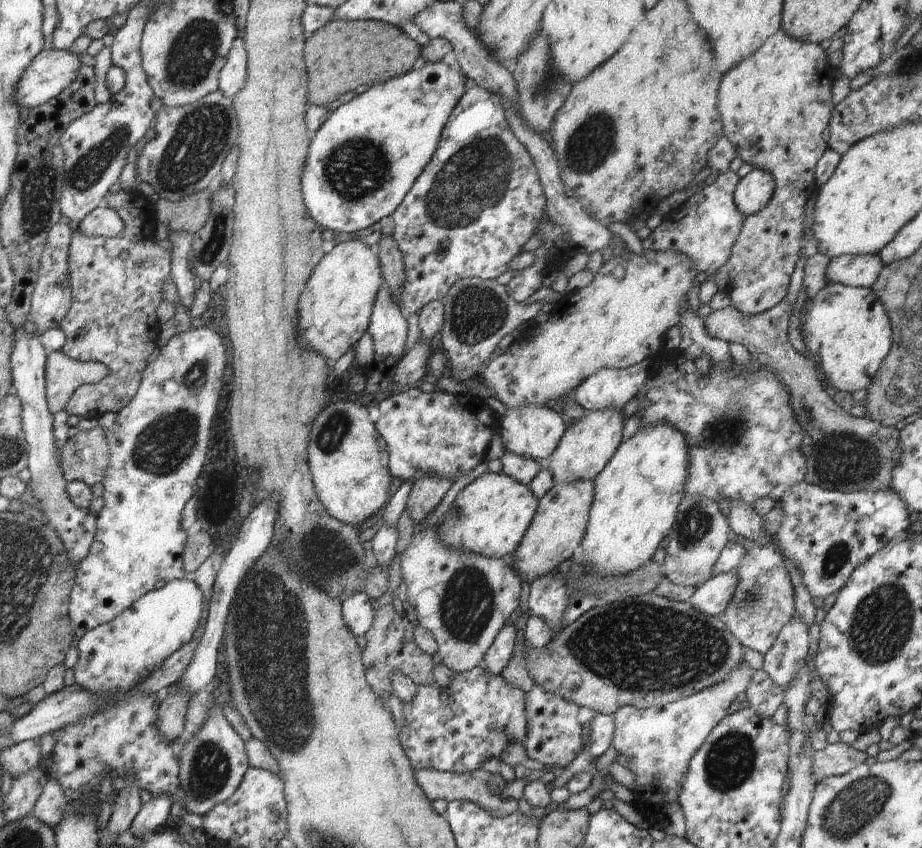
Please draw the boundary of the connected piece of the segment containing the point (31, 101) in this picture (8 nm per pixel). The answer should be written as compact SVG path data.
M66 49L40 51L17 84L15 97L20 109L22 106L34 108L66 90L77 77L78 69L84 65L79 57Z

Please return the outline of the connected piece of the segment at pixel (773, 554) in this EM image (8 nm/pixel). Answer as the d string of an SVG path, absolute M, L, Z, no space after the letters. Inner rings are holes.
M755 545L735 570L739 583L722 616L728 630L744 649L765 655L774 646L780 629L795 612L795 590L786 570L783 556L772 545Z

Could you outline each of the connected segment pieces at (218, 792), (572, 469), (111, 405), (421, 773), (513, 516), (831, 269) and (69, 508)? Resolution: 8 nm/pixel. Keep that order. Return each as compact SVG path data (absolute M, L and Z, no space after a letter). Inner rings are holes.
M215 704L202 728L196 734L187 736L179 758L180 786L185 792L182 800L184 810L202 816L228 800L236 792L248 767L245 742L226 720L223 709Z
M608 408L587 413L566 429L558 446L546 462L546 467L553 476L555 484L571 483L577 480L593 481L610 462L622 440L622 429L626 419L622 410Z
M137 190L106 194L108 208L117 212L123 222L123 229L114 237L89 237L74 228L68 251L68 274L71 286L71 305L59 328L66 335L61 351L75 361L98 361L108 367L109 373L97 383L79 386L66 405L65 411L87 419L98 419L106 412L118 412L127 404L139 389L142 373L156 355L161 344L160 324L156 309L165 299L162 292L164 282L171 280L171 253L155 241L155 228L158 223L155 204L152 204Z
M480 768L460 774L436 769L418 769L414 772L414 776L431 802L437 798L444 798L448 802L470 801L495 817L507 817L519 810L518 799L514 800L514 797L502 798L502 790L504 790L507 780L500 773L494 775Z
M484 473L475 481L461 490L455 498L448 512L440 520L437 527L438 540L452 549L461 549L464 553L478 553L490 558L502 558L512 555L521 543L522 537L538 508L535 494L520 482L501 473Z
M877 254L842 255L828 263L825 280L849 287L871 287L878 280L882 267Z
M16 327L13 332L15 341L11 350L11 371L13 386L16 387L17 397L20 399L23 411L23 429L27 440L28 456L27 467L30 470L35 497L43 506L42 509L50 525L57 530L61 541L66 547L68 558L75 568L89 553L96 534L96 515L88 509L78 508L66 492L67 480L63 477L60 466L60 457L57 456L56 441L53 433L54 415L50 412L45 389L45 366L47 352L39 341L39 335L30 335L22 327Z

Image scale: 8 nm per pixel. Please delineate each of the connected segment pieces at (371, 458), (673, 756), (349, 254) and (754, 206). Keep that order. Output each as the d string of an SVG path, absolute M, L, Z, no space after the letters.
M339 400L323 408L313 422L307 453L316 496L337 521L357 526L390 500L396 482L389 469L387 444L368 417L366 406L358 401Z
M743 660L729 672L726 679L684 700L645 709L626 705L614 714L615 736L612 747L630 759L627 766L636 775L637 782L636 789L632 790L637 796L633 804L651 824L667 823L664 807L677 801L678 793L681 791L681 780L690 759L704 744L712 729L728 715L728 707L736 700L736 696L745 692L757 671L751 667L746 670L746 665L749 666Z
M347 241L326 252L298 301L297 334L303 344L321 354L329 364L336 362L367 332L376 295L384 286L381 262L375 248L367 243Z
M752 169L737 184L734 193L736 208L745 216L760 212L773 197L775 178L765 170Z

